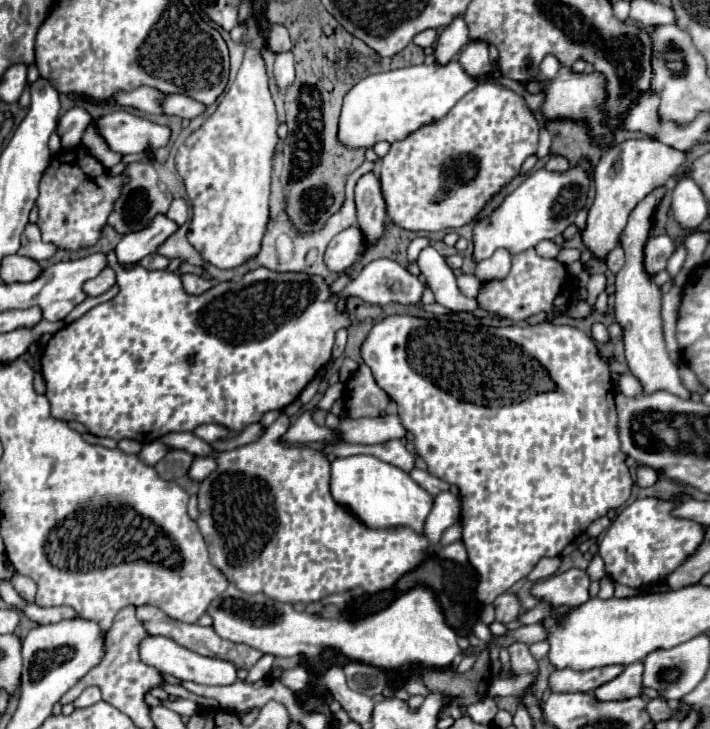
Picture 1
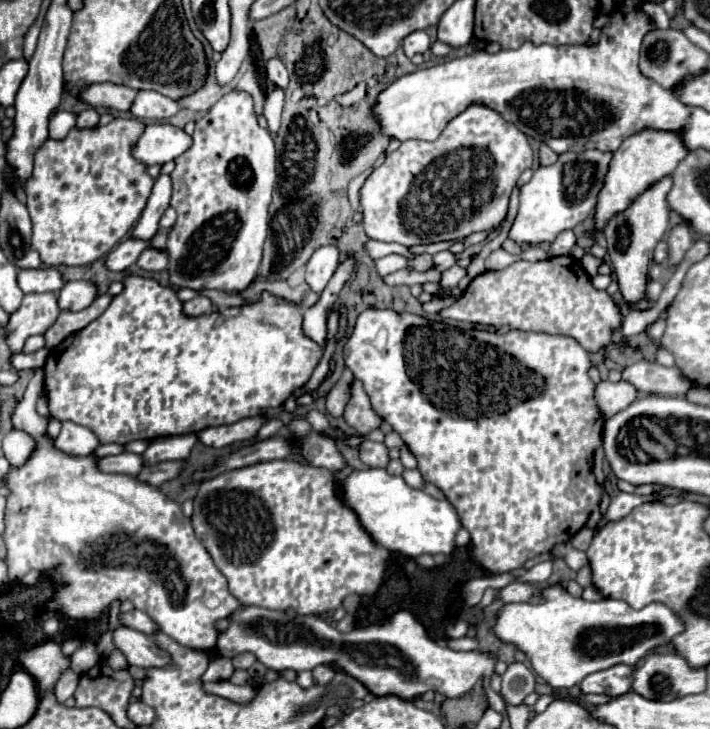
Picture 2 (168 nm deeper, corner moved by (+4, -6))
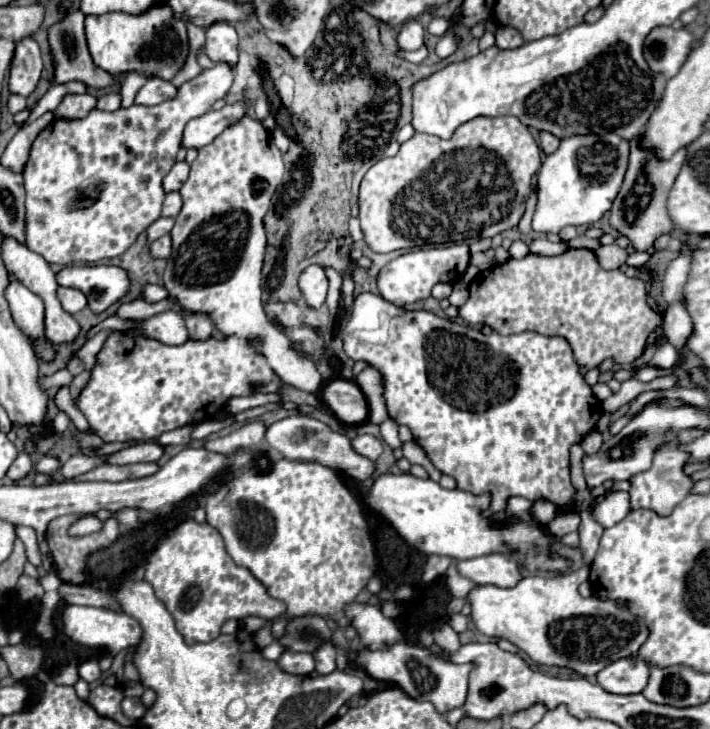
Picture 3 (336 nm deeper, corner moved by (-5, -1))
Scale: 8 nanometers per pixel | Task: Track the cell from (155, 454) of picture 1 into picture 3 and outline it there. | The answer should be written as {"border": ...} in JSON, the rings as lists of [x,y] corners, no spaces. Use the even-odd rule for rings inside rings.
{"border":[[[83,452],[71,456],[65,464],[61,464],[59,468],[59,474],[63,480],[73,480],[75,476],[81,476],[85,472],[89,472],[91,468],[95,468],[97,464],[103,464],[105,462],[105,456],[99,456],[99,458],[93,458],[93,456],[85,456]]]}

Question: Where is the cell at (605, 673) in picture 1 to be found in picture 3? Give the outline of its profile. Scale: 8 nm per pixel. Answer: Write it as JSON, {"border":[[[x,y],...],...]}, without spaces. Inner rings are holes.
{"border":[[[639,656],[615,660],[597,674],[597,682],[611,694],[639,694],[647,686],[649,666]]]}

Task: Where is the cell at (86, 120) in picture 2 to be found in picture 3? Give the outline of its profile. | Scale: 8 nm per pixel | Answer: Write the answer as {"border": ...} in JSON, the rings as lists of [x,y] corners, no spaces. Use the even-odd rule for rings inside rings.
{"border":[[[109,92],[109,94],[105,94],[105,96],[101,96],[101,98],[97,100],[97,108],[99,108],[99,110],[113,112],[113,110],[117,110],[119,106],[121,106],[121,94],[119,94],[119,92]]]}

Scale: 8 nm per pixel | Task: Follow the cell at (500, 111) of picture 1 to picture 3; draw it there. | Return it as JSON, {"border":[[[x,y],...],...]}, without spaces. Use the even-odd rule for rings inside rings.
{"border":[[[501,116],[501,118],[473,118],[465,124],[461,124],[455,134],[449,140],[441,140],[437,136],[429,136],[429,134],[415,134],[411,140],[403,142],[399,152],[393,158],[383,158],[379,160],[375,166],[369,168],[369,172],[363,176],[361,180],[361,188],[359,188],[359,222],[361,222],[361,232],[363,238],[367,242],[367,246],[373,252],[393,252],[399,248],[417,248],[417,246],[429,246],[429,244],[449,244],[449,242],[463,242],[463,240],[471,240],[471,238],[479,238],[481,234],[487,234],[487,238],[493,238],[495,234],[501,234],[503,230],[509,230],[513,226],[519,224],[523,212],[525,212],[525,202],[531,194],[531,178],[533,174],[541,168],[541,150],[537,146],[537,142],[533,140],[533,136],[529,134],[527,126],[521,124],[515,116]]]}

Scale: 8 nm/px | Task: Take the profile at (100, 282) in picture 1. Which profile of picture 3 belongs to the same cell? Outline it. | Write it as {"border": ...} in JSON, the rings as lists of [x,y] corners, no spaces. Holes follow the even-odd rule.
{"border":[[[59,286],[57,288],[57,298],[59,298],[63,310],[69,312],[69,314],[75,314],[75,312],[79,312],[79,310],[83,310],[87,306],[87,298],[75,288]]]}

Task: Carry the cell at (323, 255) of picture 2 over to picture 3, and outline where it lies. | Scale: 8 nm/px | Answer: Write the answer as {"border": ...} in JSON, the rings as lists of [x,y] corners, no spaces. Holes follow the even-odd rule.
{"border":[[[313,264],[301,272],[299,290],[305,298],[305,304],[309,304],[311,308],[321,308],[325,304],[327,278],[325,278],[323,268],[319,264]]]}

